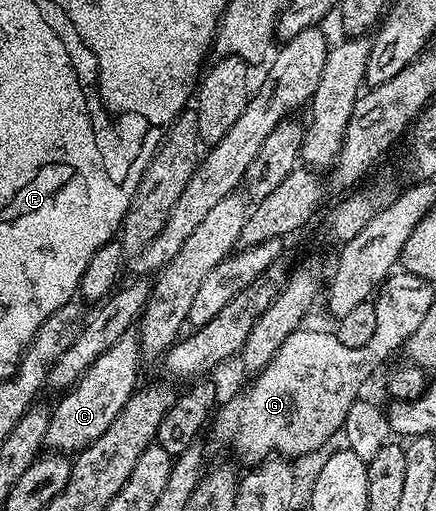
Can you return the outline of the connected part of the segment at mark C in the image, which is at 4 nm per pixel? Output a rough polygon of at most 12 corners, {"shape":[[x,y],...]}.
{"shape":[[121,335],[54,402],[46,448],[101,439],[140,384],[141,346]]}

